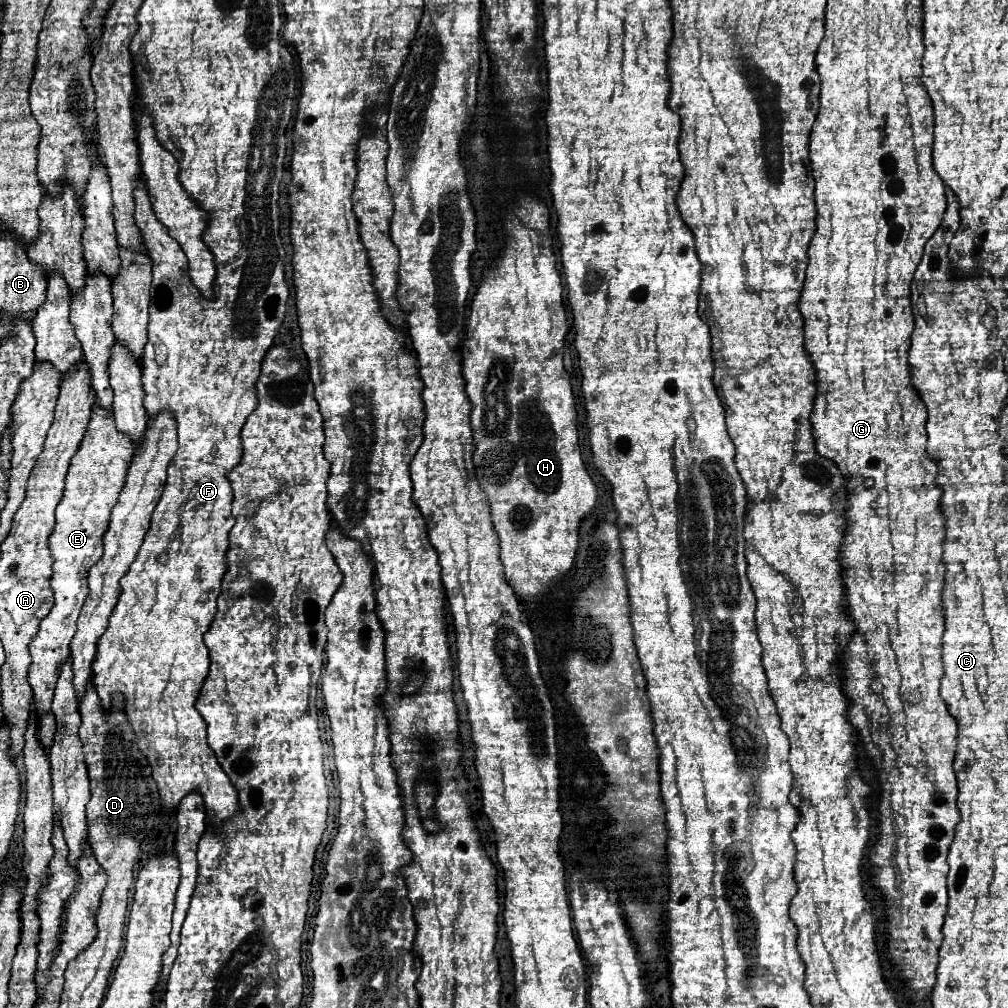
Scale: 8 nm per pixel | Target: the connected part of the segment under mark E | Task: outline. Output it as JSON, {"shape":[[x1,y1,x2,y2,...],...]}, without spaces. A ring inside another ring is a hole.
{"shape":[[93,405,85,437,79,443,79,449,73,455,71,465,69,465,63,499,61,499,61,503,57,505,57,511,55,511,57,513,57,525,55,525,55,531,53,531,53,535,49,539,49,549,51,549,51,557,53,557,51,589,55,593,55,605,53,605,51,613,41,621,39,633,35,635,35,639,29,645,31,657,33,657,33,663,29,667,29,685,33,687,33,693,35,693,35,705,37,705,37,713,39,713,39,739,43,743,45,751,51,749,53,731,55,731,55,719,53,719,53,713,51,713,53,689,55,689,61,665,65,663,65,659,69,655,69,643,71,643,71,639,73,639,73,635,77,631,79,611,81,611,81,607,83,607,83,603,87,599,87,573,103,555,103,535,105,535,107,525,109,525,111,509,117,503,117,495,121,493,121,487,125,483,125,475,127,475,129,463,133,459,133,451,135,451,135,447,133,447,129,435,117,431,115,419,113,419,113,411,105,411,103,407]]}

